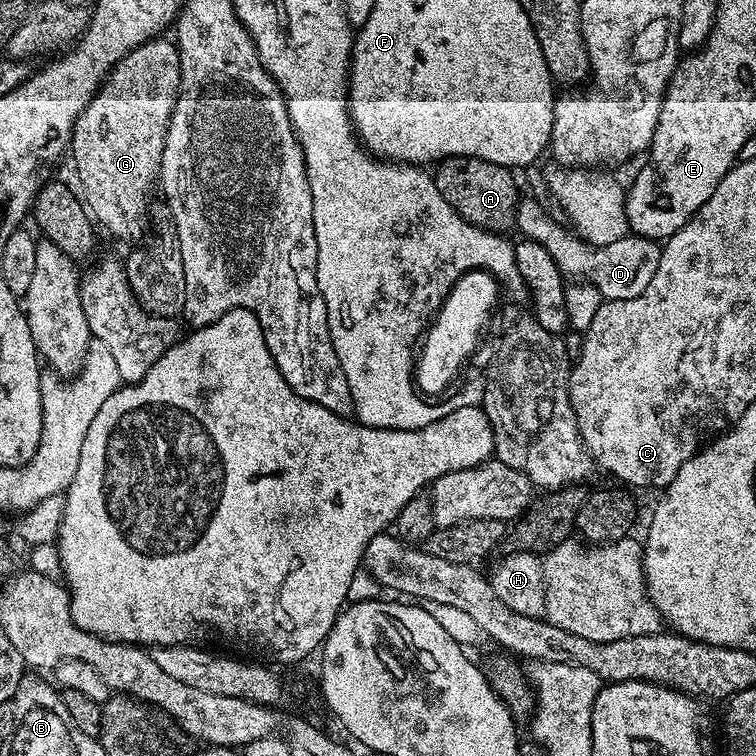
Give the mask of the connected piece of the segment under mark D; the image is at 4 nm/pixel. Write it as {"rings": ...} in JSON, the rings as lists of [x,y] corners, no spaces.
{"rings":[[[533,198],[525,199],[521,199],[516,206],[515,231],[520,231],[519,235],[523,239],[538,242],[538,246],[542,246],[546,254],[554,258],[561,276],[594,285],[604,300],[638,298],[638,294],[646,290],[650,278],[654,278],[654,270],[658,270],[661,245],[657,241],[645,236],[629,234],[618,238],[618,242],[593,247],[563,223],[560,225],[547,212],[548,208],[543,203]]]}

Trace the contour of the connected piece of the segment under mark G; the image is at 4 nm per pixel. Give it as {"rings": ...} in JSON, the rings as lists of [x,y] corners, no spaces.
{"rings":[[[168,38],[148,40],[123,56],[101,84],[96,97],[88,103],[86,110],[82,110],[72,131],[70,160],[72,156],[76,176],[80,179],[82,199],[93,221],[120,240],[136,240],[144,232],[148,199],[152,196],[152,188],[154,192],[158,184],[170,114],[174,114],[180,89],[180,52],[171,39],[164,39]]]}

